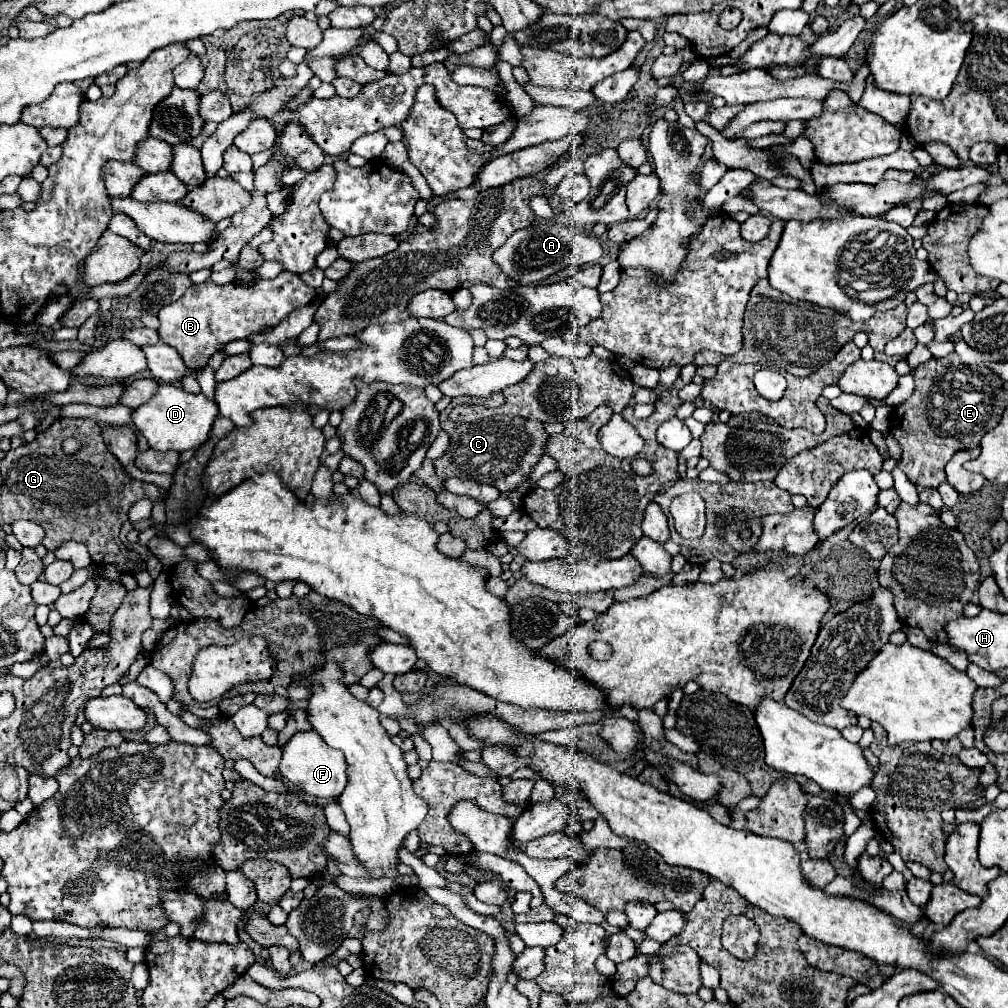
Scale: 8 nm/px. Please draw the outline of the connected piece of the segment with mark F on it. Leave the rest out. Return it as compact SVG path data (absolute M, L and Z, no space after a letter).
M314 730L310 732L298 732L292 736L292 740L282 748L282 762L280 762L280 774L288 778L292 784L296 784L306 794L312 794L316 798L336 800L348 782L348 764L340 750L330 748L320 734Z

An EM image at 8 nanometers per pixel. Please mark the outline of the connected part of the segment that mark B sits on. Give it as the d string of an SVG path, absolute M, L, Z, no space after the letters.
M282 272L280 276L276 276L272 280L258 280L254 286L242 286L236 282L218 286L218 284L206 280L202 284L192 284L180 300L172 302L170 306L164 306L158 312L158 318L160 318L158 334L160 334L162 342L166 342L168 346L178 350L178 354L182 356L184 364L190 366L190 370L200 370L208 364L210 356L218 350L224 350L224 346L228 342L238 340L238 338L250 338L252 334L262 334L264 328L276 328L292 310L306 306L314 298L316 298L316 290L312 290L310 286L304 286L300 276L296 276L292 272Z

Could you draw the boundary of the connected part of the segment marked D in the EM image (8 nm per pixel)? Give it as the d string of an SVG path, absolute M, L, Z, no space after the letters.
M158 384L156 394L142 406L134 408L132 424L134 430L148 440L152 450L184 452L206 442L210 426L216 416L218 416L218 406L212 400L208 400L204 394L190 394L174 384Z

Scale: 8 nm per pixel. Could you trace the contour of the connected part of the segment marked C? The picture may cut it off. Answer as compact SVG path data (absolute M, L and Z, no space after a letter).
M464 396L452 399L445 410L440 412L440 424L442 430L450 436L448 450L434 462L436 476L446 482L448 478L468 478L474 482L496 486L502 494L516 490L518 484L522 484L530 472L532 466L540 460L544 446L548 442L548 434L542 426L542 422L526 420L526 418L512 418L512 416L496 416L490 420L474 422L474 424L456 424L448 418L450 410L458 404L466 402L481 404L481 400L475 397Z

